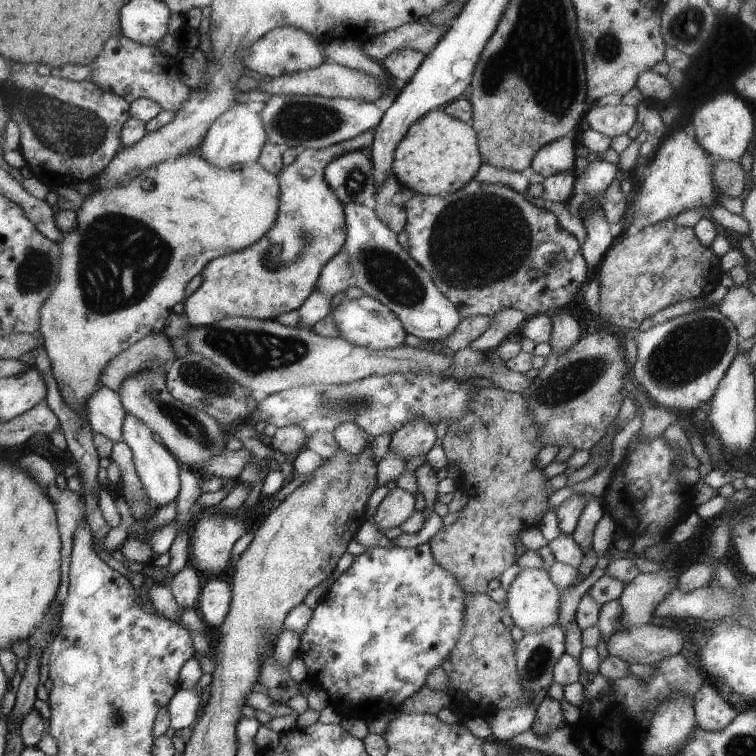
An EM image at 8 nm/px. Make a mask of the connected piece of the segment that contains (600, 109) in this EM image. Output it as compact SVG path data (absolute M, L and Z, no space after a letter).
M593 105L583 114L583 118L589 129L613 138L633 126L635 115L636 109L629 105Z

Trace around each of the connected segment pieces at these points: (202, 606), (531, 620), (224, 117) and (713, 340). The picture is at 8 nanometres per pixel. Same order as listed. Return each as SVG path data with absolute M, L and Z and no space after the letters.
M212 577L199 593L197 611L209 628L218 629L231 604L231 585L218 577Z
M525 567L511 580L502 606L508 611L513 624L523 630L523 633L541 632L543 628L558 624L560 592L557 585L549 580L545 570Z
M236 103L213 120L196 153L215 168L229 169L256 162L265 143L265 128L259 118L259 110L253 112L245 103Z
M706 305L687 314L669 319L662 324L641 328L635 332L636 357L629 376L655 404L671 412L697 410L713 398L715 387L736 354L738 334L733 323L716 306Z

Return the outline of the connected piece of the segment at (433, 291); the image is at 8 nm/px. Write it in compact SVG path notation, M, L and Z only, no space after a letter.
M347 202L342 207L344 210L346 237L340 250L345 252L345 256L347 256L347 266L351 270L353 280L355 280L355 286L361 288L365 295L374 298L377 302L381 302L383 306L387 306L397 316L406 333L427 341L447 338L461 320L455 306L435 288L429 274L411 258L407 250L403 250L399 246L396 234L391 232L387 226L383 226L371 209L361 204L353 204L353 202Z

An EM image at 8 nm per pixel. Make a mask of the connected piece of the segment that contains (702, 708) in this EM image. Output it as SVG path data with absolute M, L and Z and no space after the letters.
M702 683L693 698L695 727L701 730L717 731L727 726L736 712L731 704L725 702L715 690L715 686Z

